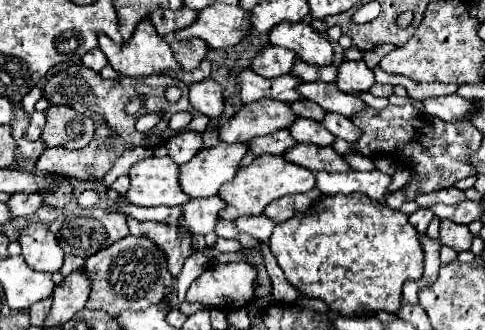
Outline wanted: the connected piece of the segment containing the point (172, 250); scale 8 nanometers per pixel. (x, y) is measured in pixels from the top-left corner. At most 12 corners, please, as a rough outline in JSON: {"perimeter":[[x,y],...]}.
{"perimeter":[[128,220],[132,236],[164,252],[176,278],[192,254],[192,236],[172,224]]}

